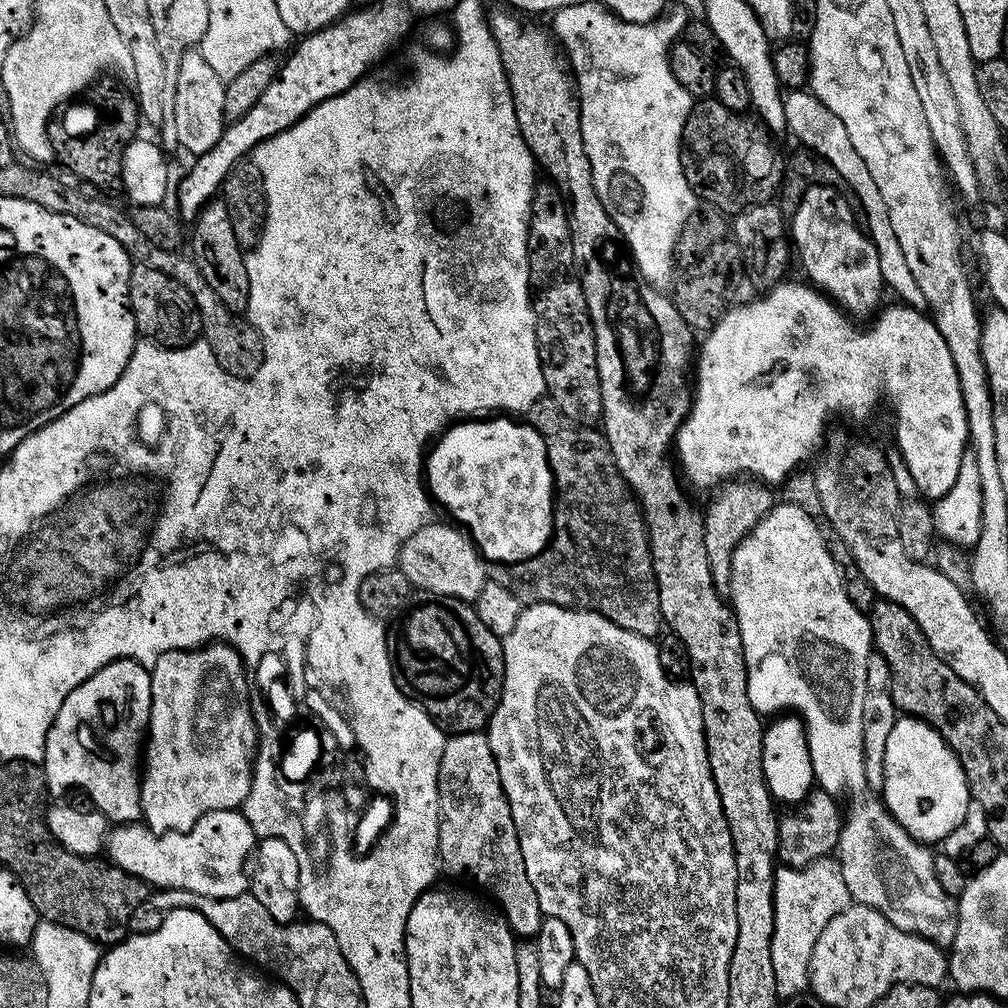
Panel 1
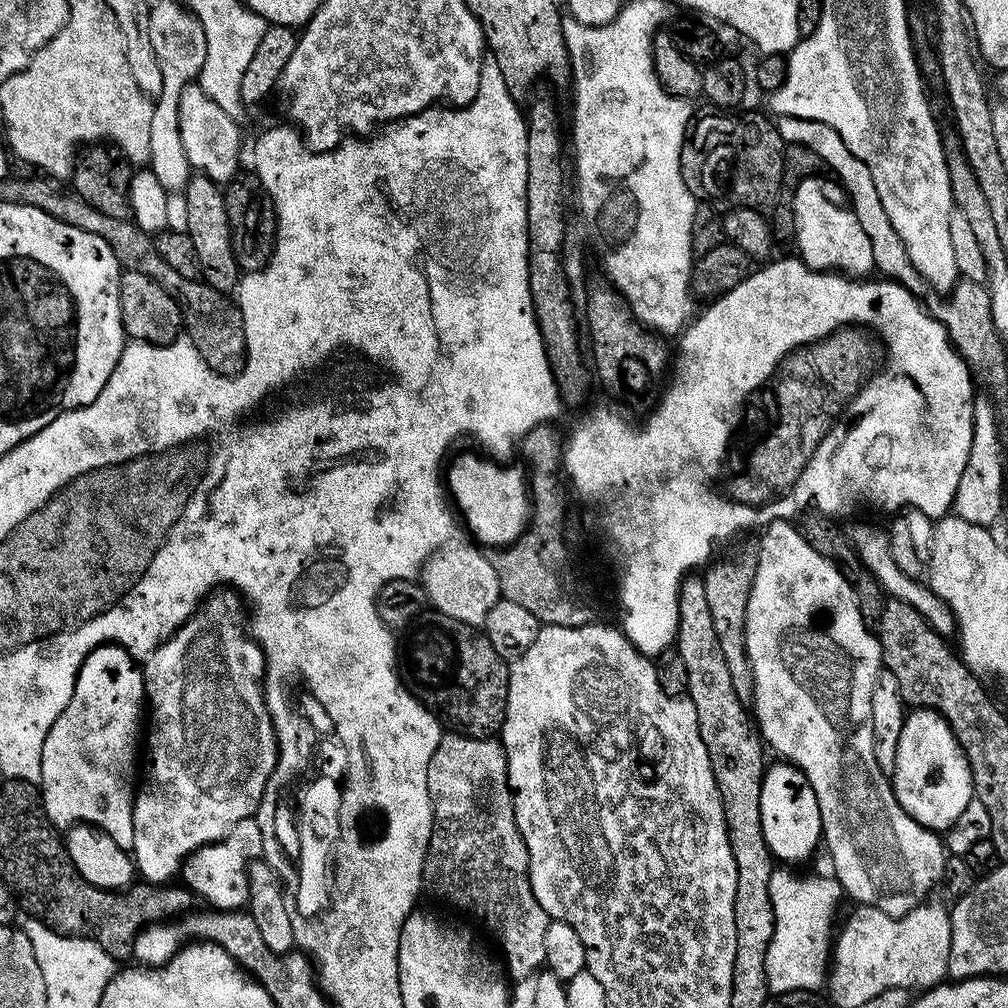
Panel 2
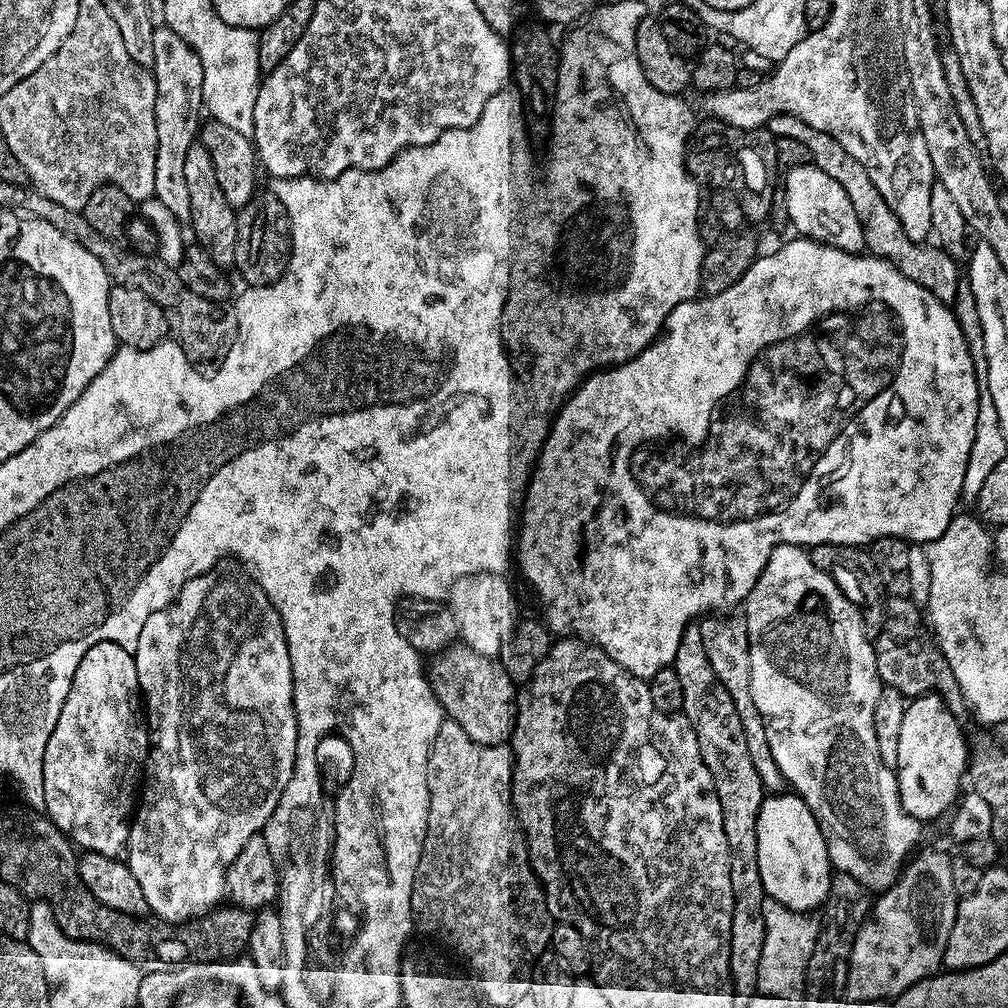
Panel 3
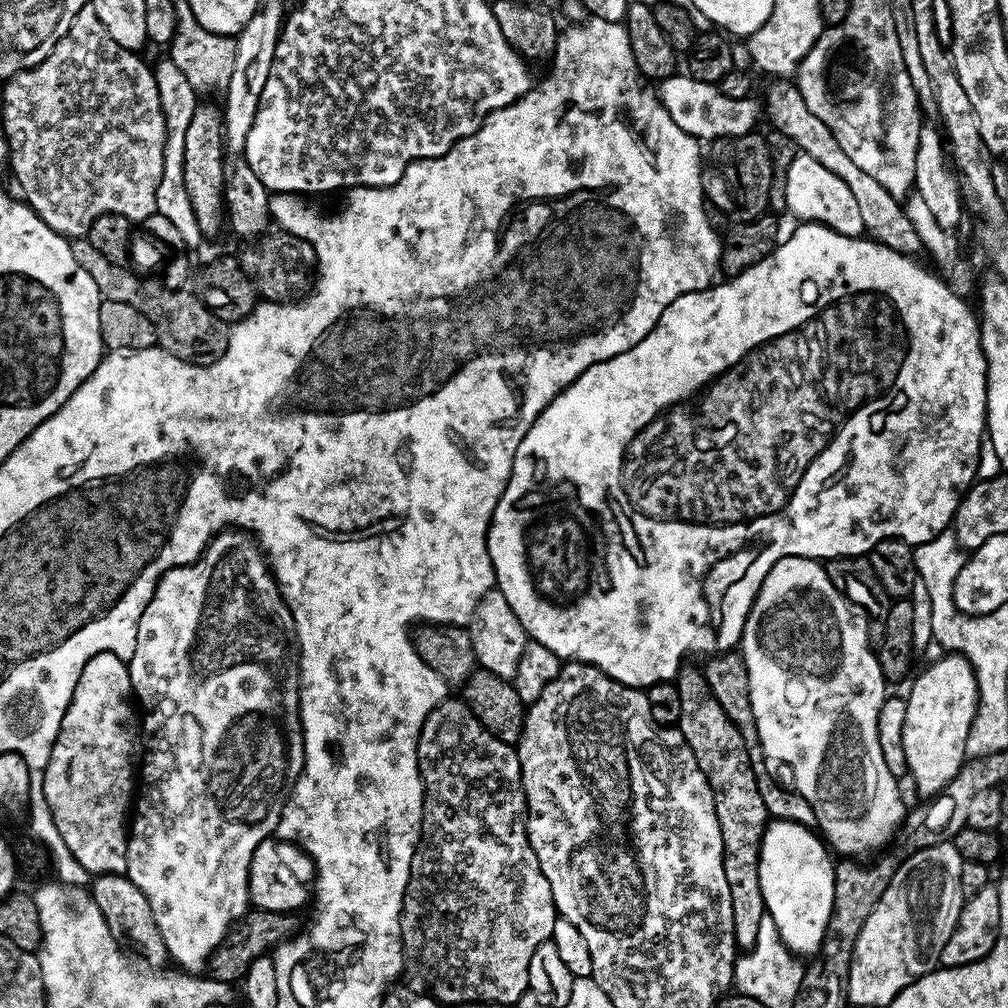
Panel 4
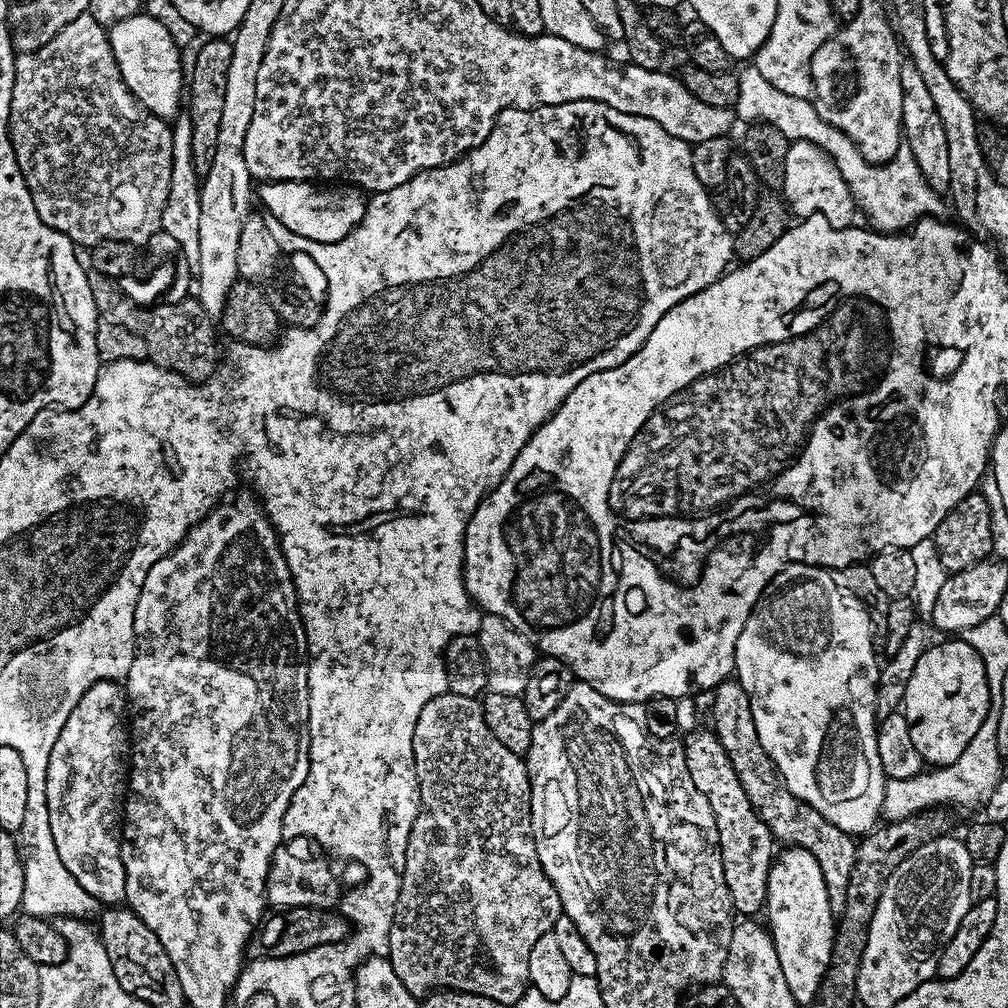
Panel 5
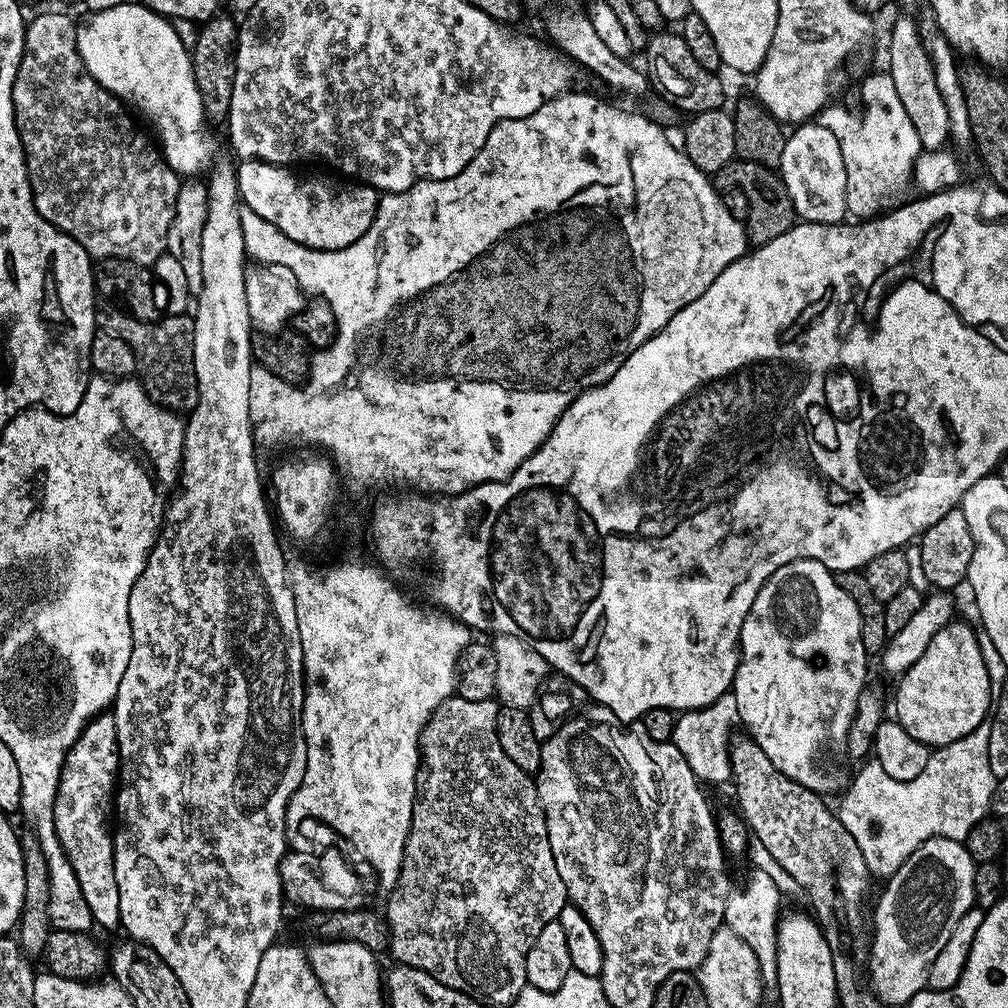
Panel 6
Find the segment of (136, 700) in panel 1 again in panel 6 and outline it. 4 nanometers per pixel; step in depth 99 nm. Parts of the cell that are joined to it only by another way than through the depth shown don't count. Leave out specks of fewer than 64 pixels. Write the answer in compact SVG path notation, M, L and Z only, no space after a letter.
M105 710L90 720L86 727L84 727L79 738L74 742L74 746L70 746L70 750L66 754L64 759L64 765L60 771L60 781L58 782L58 794L54 798L54 826L56 827L56 833L60 839L60 845L64 847L64 853L74 874L78 878L78 886L82 886L82 898L86 898L86 906L90 906L90 914L92 915L93 925L99 926L100 924L104 928L117 928L121 927L120 923L120 907L118 906L118 886L116 885L116 879L114 878L114 866L112 865L112 837L114 835L113 829L108 829L108 820L110 824L110 817L114 812L114 797L118 787L118 773L120 770L120 751L118 750L118 730L116 729L116 723L112 717L111 711Z

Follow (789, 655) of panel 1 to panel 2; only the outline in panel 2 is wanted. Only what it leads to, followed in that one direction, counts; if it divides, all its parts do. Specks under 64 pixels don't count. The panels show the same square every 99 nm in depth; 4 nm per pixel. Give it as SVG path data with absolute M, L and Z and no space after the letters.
M775 520L773 524L763 529L761 540L758 540L760 557L756 563L754 582L750 590L750 598L746 606L746 650L748 661L754 674L754 720L758 725L758 731L767 747L777 752L777 757L783 758L787 763L794 764L814 786L814 798L818 798L818 810L820 811L820 827L822 840L828 844L828 852L832 855L832 868L837 882L844 887L845 897L850 901L857 900L857 905L865 908L877 908L891 916L905 916L910 910L914 910L929 899L935 884L941 883L944 875L944 861L946 849L944 841L931 828L923 828L898 802L898 798L892 789L892 781L878 766L878 758L874 750L874 726L872 725L872 695L876 689L876 680L882 671L882 657L880 655L880 641L877 633L869 625L865 624L860 607L856 601L856 592L850 586L850 582L844 577L844 573L828 560L814 546L810 546L807 535L796 529L795 523L787 520Z

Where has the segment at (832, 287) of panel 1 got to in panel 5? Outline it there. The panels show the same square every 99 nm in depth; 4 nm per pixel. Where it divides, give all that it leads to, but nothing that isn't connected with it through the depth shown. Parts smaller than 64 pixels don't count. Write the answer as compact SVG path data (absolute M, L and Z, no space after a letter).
M794 140L786 154L785 180L782 195L797 217L821 216L835 228L853 227L858 205L853 199L849 183L844 181L838 166L829 159L827 151L810 141Z

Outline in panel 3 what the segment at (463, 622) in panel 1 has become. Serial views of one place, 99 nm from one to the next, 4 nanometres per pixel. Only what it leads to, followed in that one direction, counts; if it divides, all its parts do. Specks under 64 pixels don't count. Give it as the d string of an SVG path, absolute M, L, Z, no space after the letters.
M457 642L427 661L426 675L428 685L444 707L445 717L458 722L458 726L462 726L474 742L498 746L511 741L512 729L516 726L518 691L499 659L478 654L470 650L467 644Z

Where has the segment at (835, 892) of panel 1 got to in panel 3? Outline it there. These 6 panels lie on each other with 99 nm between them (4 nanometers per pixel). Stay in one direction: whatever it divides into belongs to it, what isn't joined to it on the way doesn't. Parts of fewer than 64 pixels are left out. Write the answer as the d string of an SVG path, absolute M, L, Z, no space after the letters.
M765 899L764 921L766 922L766 942L762 942L762 962L758 962L758 988L766 996L788 996L791 988L801 983L804 971L810 962L810 954L816 941L817 921L811 915L790 910L778 901Z

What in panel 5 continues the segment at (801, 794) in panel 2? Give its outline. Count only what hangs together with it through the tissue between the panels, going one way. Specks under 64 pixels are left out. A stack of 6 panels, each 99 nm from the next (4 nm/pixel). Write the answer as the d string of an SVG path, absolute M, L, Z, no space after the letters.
M791 846L785 847L783 851L781 856L779 853L773 859L768 875L767 923L778 950L778 962L782 962L786 986L790 986L790 994L794 994L797 1005L808 1006L830 966L832 939L836 937L834 913L826 894L822 870L814 854L805 848Z

